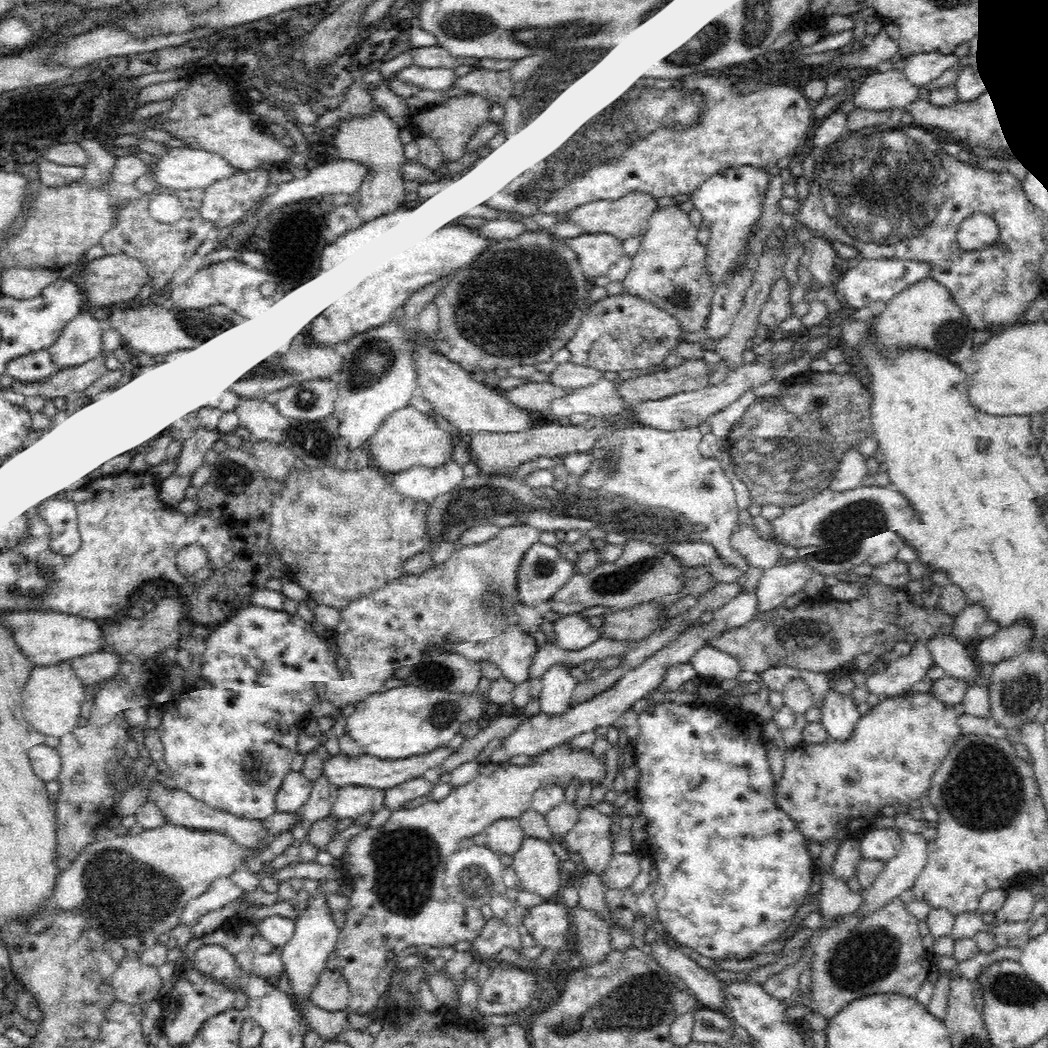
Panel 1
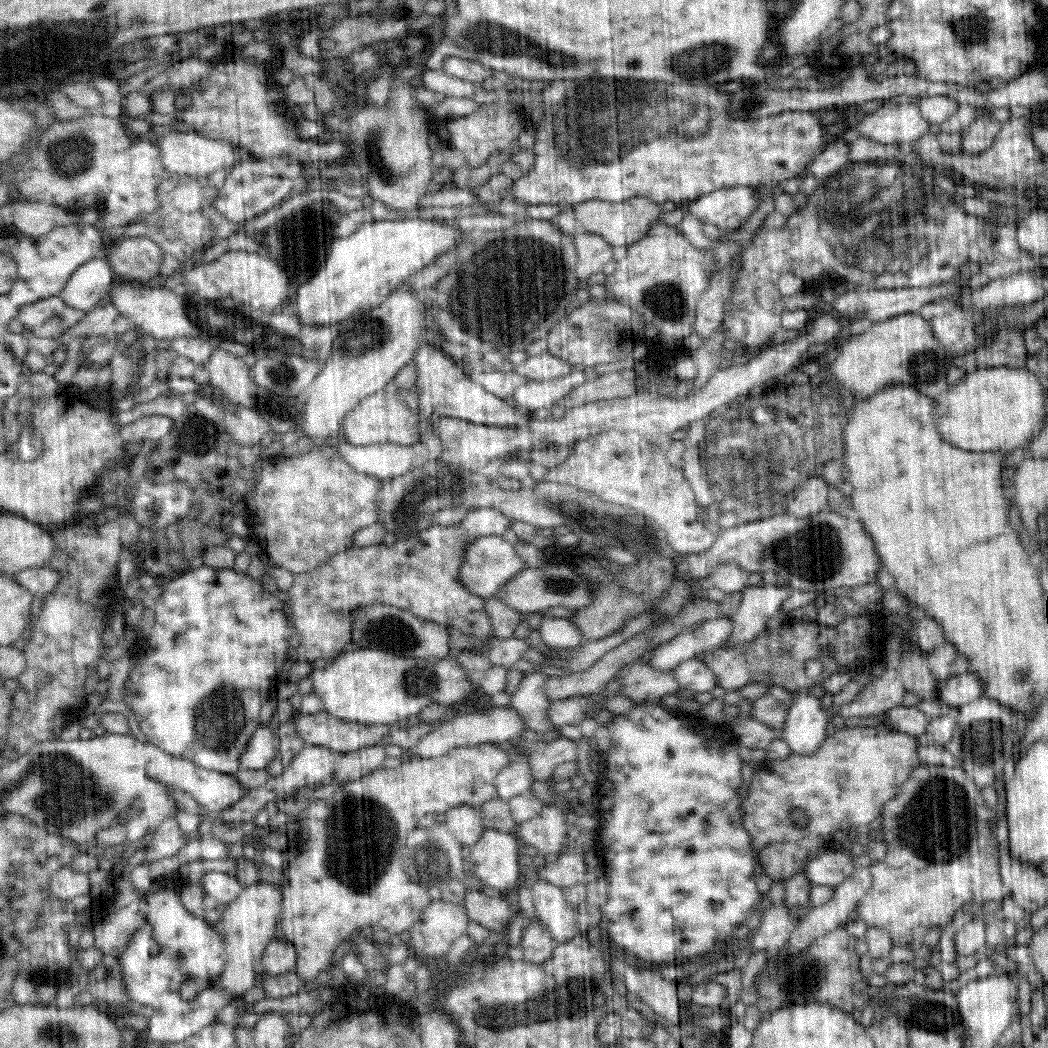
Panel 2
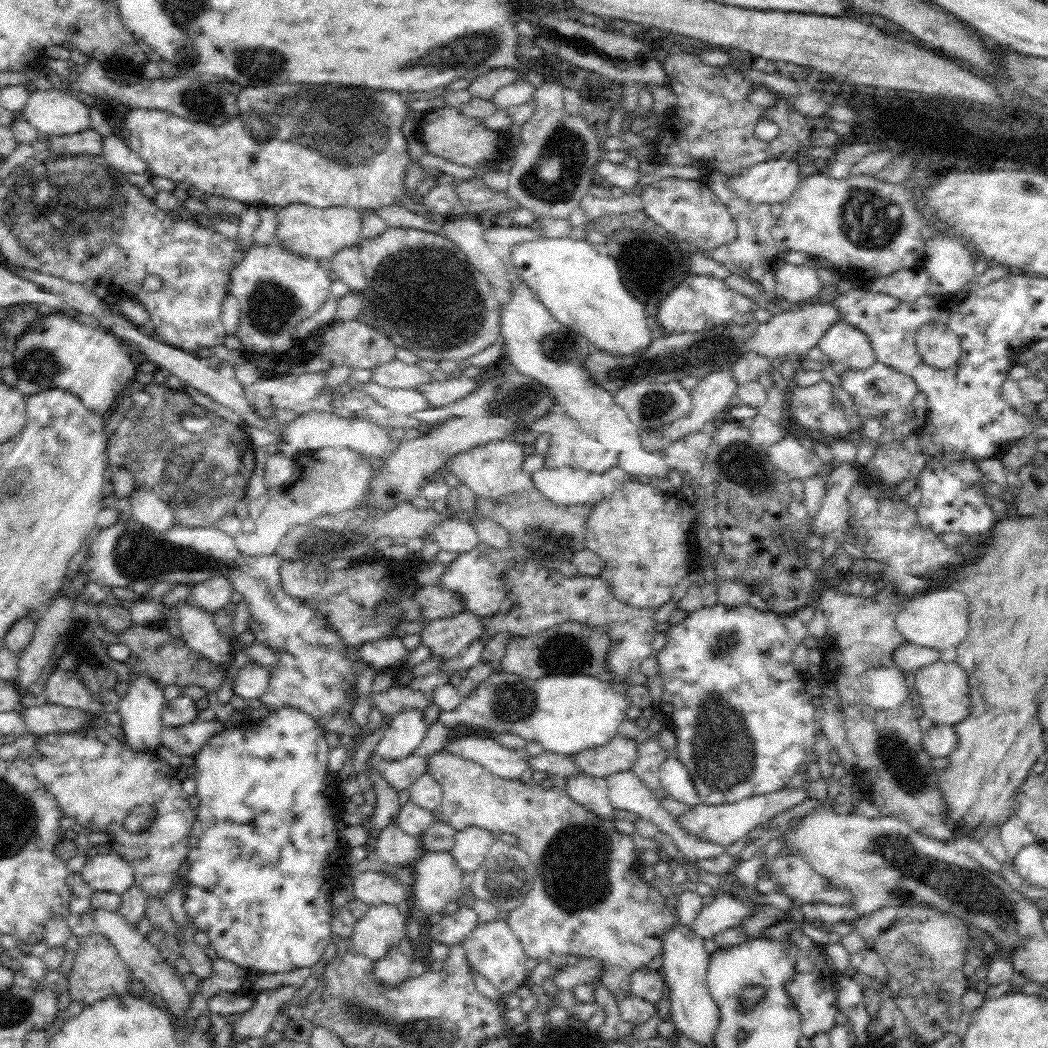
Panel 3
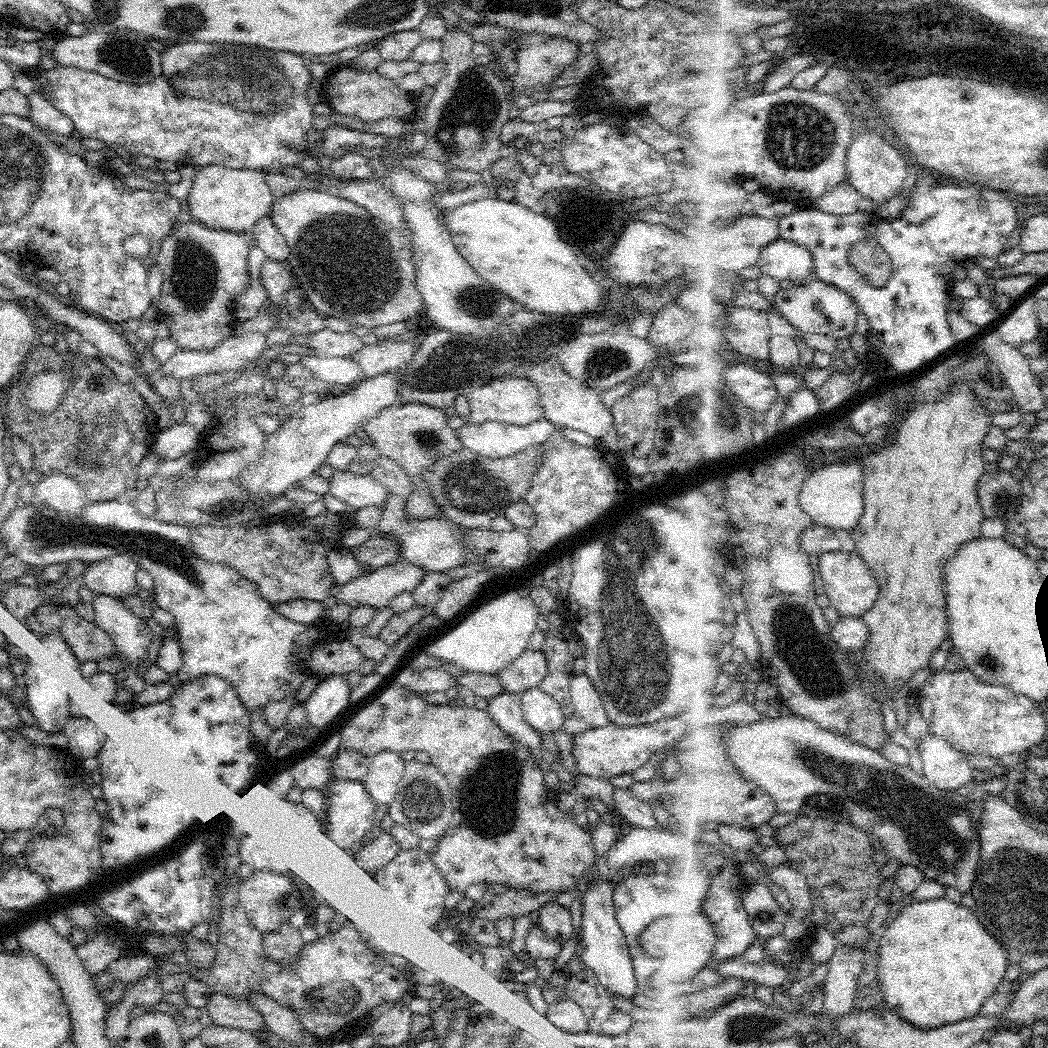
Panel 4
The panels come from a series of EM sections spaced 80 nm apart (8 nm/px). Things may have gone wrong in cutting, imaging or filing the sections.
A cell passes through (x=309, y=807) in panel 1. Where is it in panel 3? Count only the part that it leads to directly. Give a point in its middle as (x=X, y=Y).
(x=651, y=757)

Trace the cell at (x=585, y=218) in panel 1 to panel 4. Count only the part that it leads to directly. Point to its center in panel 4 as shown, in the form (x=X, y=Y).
(x=220, y=198)

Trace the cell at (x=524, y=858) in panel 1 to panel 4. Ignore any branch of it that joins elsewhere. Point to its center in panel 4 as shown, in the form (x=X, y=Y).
(x=351, y=812)

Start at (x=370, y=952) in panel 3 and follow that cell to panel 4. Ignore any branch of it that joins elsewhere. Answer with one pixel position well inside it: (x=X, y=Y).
(x=269, y=897)

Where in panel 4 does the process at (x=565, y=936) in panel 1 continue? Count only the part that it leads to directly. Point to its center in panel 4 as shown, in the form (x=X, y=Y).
(x=374, y=856)

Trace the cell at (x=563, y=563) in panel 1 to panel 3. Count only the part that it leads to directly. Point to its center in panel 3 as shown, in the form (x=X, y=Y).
(x=474, y=577)

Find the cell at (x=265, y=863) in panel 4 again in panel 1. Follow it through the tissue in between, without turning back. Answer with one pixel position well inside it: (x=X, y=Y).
(x=623, y=868)

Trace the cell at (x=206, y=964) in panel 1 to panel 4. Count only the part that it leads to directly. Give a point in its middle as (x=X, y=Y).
(x=684, y=945)

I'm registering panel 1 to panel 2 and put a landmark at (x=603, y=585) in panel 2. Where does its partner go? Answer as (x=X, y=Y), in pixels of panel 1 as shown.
(x=644, y=578)

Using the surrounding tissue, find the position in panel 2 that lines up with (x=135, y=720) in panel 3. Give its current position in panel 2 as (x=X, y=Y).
(x=808, y=717)

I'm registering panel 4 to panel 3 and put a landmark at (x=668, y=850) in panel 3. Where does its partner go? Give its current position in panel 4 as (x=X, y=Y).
(x=581, y=775)

